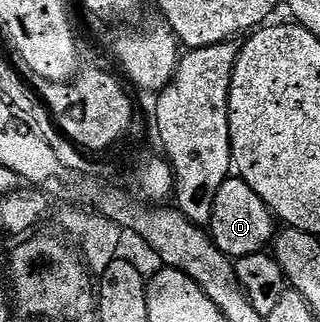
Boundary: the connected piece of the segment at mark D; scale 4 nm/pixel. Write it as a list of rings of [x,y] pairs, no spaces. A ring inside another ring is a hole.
[[[240,177],[226,178],[212,205],[208,234],[225,255],[237,261],[249,255],[261,255],[273,244],[275,216],[266,202]]]

